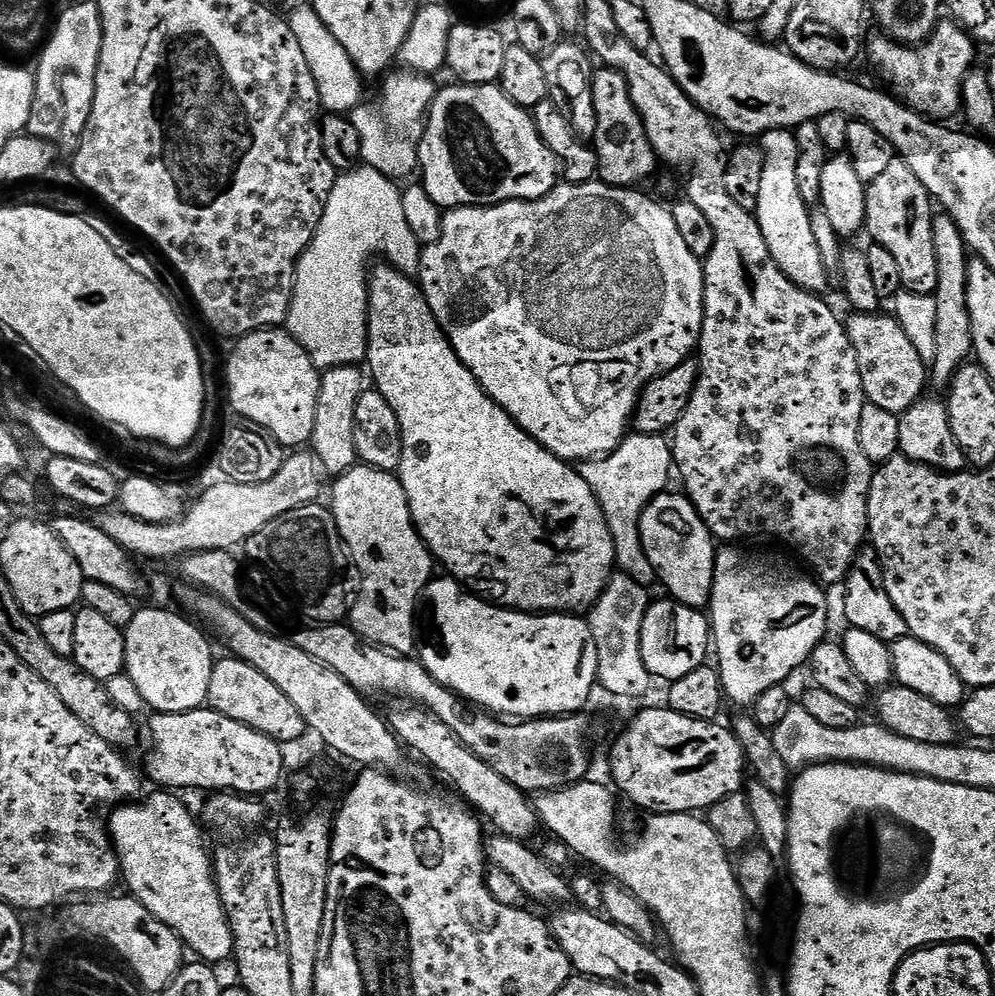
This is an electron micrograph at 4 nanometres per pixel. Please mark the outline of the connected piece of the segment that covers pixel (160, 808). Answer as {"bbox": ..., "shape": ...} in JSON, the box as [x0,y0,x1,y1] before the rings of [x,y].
{"bbox":[106,790,235,962],"shape":[[[156,790],[149,800],[121,804],[111,809],[106,820],[108,834],[120,859],[120,874],[123,883],[128,883],[127,891],[136,897],[158,922],[170,926],[174,934],[184,941],[189,953],[197,952],[204,962],[217,962],[233,955],[235,944],[232,924],[222,906],[218,880],[212,877],[212,856],[204,845],[204,832],[192,812],[179,800],[179,795],[168,790]]]}

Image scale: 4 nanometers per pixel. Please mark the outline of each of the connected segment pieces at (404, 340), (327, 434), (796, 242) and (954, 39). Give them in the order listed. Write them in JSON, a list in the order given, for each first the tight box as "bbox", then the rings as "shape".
[{"bbox":[366,262,616,614],"shape":[[[380,262],[371,269],[368,282],[368,355],[366,368],[370,373],[370,380],[374,383],[375,391],[390,402],[390,410],[398,414],[398,426],[402,426],[402,462],[398,469],[398,479],[406,490],[406,498],[410,506],[410,514],[418,534],[424,539],[433,557],[440,560],[449,568],[451,575],[467,586],[473,593],[487,598],[497,606],[503,606],[509,610],[519,610],[533,614],[580,614],[591,609],[596,603],[609,580],[614,575],[616,568],[616,547],[612,531],[608,525],[608,519],[604,517],[602,506],[590,490],[586,478],[569,461],[560,460],[550,450],[546,450],[533,436],[526,434],[502,406],[498,406],[482,390],[482,386],[474,378],[474,374],[458,358],[458,354],[452,349],[452,343],[448,340],[448,333],[442,330],[438,318],[430,310],[430,306],[424,297],[424,289],[411,276],[405,276],[403,272],[392,267],[387,262]]]},{"bbox":[310,364,366,478],"shape":[[[347,364],[341,368],[327,369],[320,378],[320,393],[314,414],[314,434],[310,448],[322,460],[322,466],[326,466],[328,475],[332,478],[343,476],[358,464],[354,446],[354,410],[358,410],[358,398],[362,398],[366,390],[366,376],[360,371],[359,367]]]},{"bbox":[755,128,830,294],"shape":[[[787,128],[770,130],[759,137],[759,146],[764,151],[762,166],[762,187],[758,193],[755,218],[766,238],[766,246],[782,274],[790,278],[802,290],[824,294],[830,283],[818,242],[814,242],[812,212],[805,204],[802,194],[798,194],[798,142]]]},{"bbox":[866,22,977,122],"shape":[[[941,22],[929,40],[919,46],[905,46],[889,40],[883,34],[876,34],[866,44],[868,64],[885,80],[883,83],[909,108],[923,112],[937,121],[948,122],[952,115],[962,108],[962,86],[970,69],[977,63],[977,45],[971,36],[955,22]]]}]

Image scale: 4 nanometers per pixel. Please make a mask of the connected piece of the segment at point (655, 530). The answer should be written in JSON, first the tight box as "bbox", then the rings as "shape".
{"bbox":[640,490,717,610],"shape":[[[665,490],[648,503],[640,515],[640,533],[646,558],[656,571],[656,579],[672,600],[687,607],[704,610],[712,599],[717,545],[712,531],[702,522],[687,495]]]}

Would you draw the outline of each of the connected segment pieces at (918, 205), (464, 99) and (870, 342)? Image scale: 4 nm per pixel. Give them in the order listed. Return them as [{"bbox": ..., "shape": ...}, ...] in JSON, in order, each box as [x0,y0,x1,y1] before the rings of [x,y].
[{"bbox":[864,158,938,296],"shape":[[[897,158],[894,162],[890,162],[890,167],[886,169],[881,176],[874,178],[872,184],[867,185],[868,193],[866,194],[866,218],[864,219],[864,226],[867,235],[872,235],[870,238],[872,244],[880,244],[886,250],[890,250],[890,254],[894,254],[894,259],[898,262],[898,267],[902,273],[902,289],[906,292],[913,292],[914,294],[922,294],[923,296],[931,296],[935,293],[936,283],[938,282],[938,262],[934,258],[934,242],[932,241],[932,221],[934,219],[934,201],[928,195],[926,186],[922,186],[922,182],[918,182],[918,177],[914,175],[914,170],[910,170],[910,166],[906,166],[906,162]]]},{"bbox":[419,82,560,210],"shape":[[[452,82],[449,88],[441,87],[429,106],[424,124],[425,132],[419,149],[419,167],[424,172],[422,183],[426,194],[430,194],[442,210],[490,208],[493,204],[505,204],[507,200],[541,200],[558,183],[560,166],[554,154],[550,154],[546,142],[542,142],[531,111],[510,102],[499,83]]]},{"bbox":[846,312,930,414],"shape":[[[871,312],[852,314],[850,318],[847,317],[846,327],[850,342],[858,354],[867,403],[899,414],[910,410],[910,406],[914,406],[925,395],[924,384],[926,388],[930,368],[922,358],[918,358],[918,350],[914,350],[910,338],[906,338],[906,330],[902,330],[895,315],[884,315]]]}]

